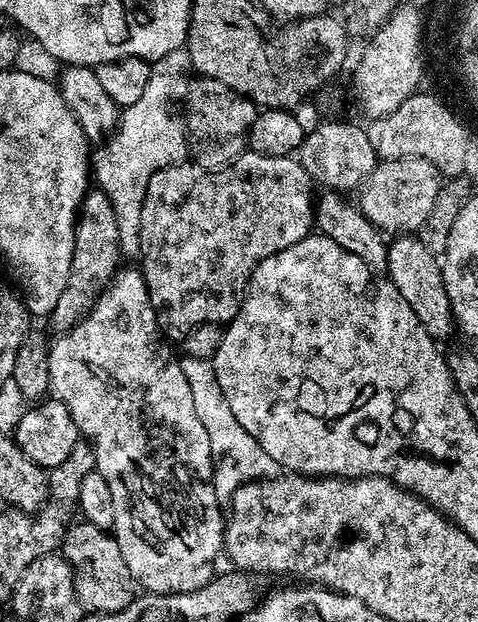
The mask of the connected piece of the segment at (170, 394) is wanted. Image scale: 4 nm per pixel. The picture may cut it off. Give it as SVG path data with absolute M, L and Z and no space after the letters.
M127 265L116 270L111 278L111 284L100 293L91 311L79 322L76 327L69 328L58 336L59 340L50 344L48 353L50 390L54 398L60 399L73 413L73 421L78 425L80 432L90 439L95 449L95 470L105 477L109 490L113 492L113 534L117 545L121 549L121 557L125 557L125 565L129 565L129 573L135 578L136 584L144 592L153 595L169 595L181 591L196 591L210 583L216 574L215 558L223 551L223 528L225 526L225 511L221 508L221 501L213 485L213 457L209 449L209 433L205 433L205 425L201 425L197 417L197 408L193 405L193 393L189 393L189 381L185 378L183 364L171 352L172 344L168 342L155 316L153 305L149 301L149 289L143 280L142 270Z

